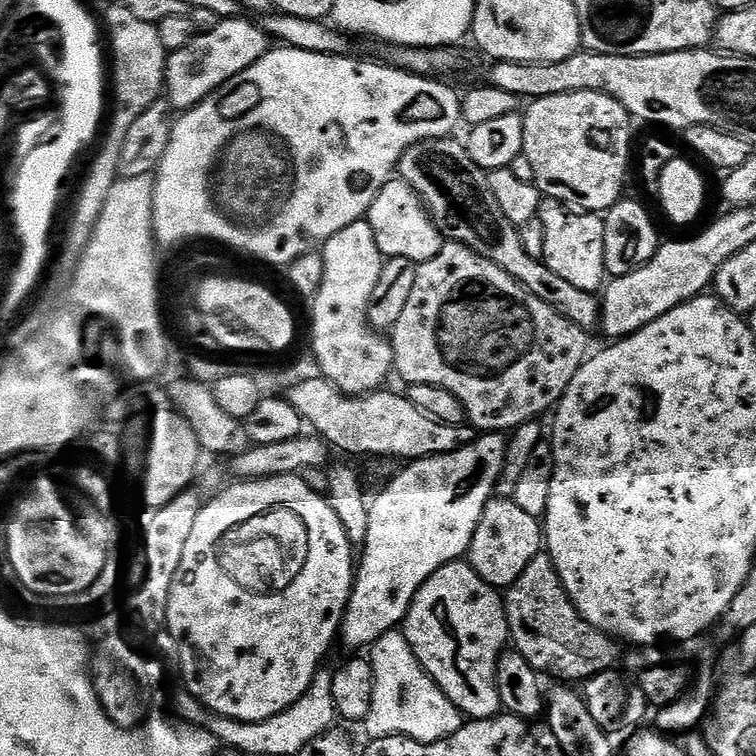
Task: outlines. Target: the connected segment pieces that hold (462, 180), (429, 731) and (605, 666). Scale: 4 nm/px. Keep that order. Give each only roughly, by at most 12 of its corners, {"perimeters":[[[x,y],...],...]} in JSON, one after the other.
{"perimeters":[[[456,138],[398,165],[445,241],[494,262],[583,332],[601,297],[522,250],[488,173]],[[403,631],[370,645],[371,739],[450,738],[465,717]],[[547,551],[502,599],[535,672],[583,682],[621,645],[578,614]]]}

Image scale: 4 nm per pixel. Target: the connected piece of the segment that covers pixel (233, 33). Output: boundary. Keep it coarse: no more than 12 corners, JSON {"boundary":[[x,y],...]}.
{"boundary":[[224,18],[171,53],[164,92],[198,106],[270,50],[259,23]]}

